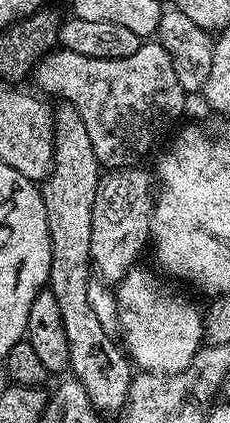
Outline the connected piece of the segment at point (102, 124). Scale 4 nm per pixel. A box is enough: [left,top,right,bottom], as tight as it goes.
[32,43,188,171]

